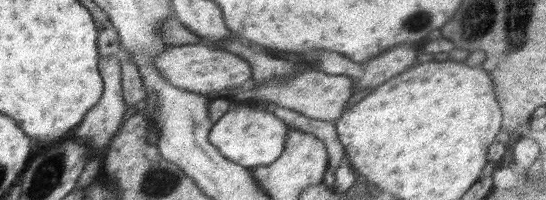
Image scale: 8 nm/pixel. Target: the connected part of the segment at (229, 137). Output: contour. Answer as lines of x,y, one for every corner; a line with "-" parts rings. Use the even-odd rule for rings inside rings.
241,104
231,106
229,110
212,126
209,143
213,144
219,154
240,166
250,170
257,166
269,166
283,154
289,126
279,120
271,110
264,106

